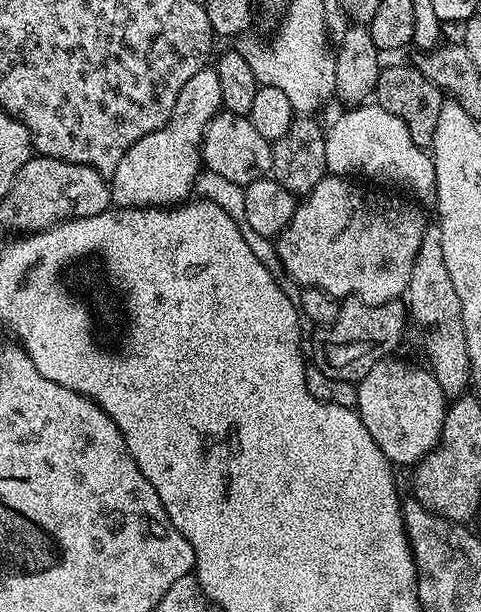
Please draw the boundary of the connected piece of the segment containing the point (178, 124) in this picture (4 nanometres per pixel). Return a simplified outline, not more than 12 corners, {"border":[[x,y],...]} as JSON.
{"border":[[214,67],[197,70],[161,130],[129,146],[111,203],[184,203],[203,135],[223,108]]}

